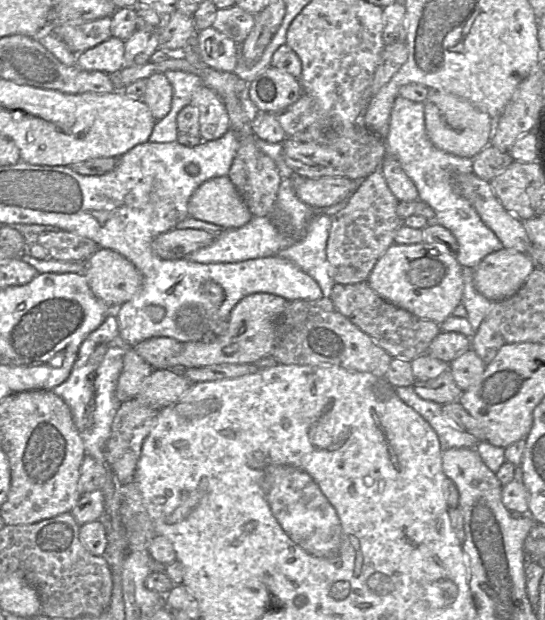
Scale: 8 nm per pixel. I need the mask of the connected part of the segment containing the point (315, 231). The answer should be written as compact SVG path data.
M347 200L329 207L315 209L303 237L290 247L280 250L276 256L286 259L311 276L320 286L323 297L329 298L335 281L327 260L327 241L332 217L347 205Z

